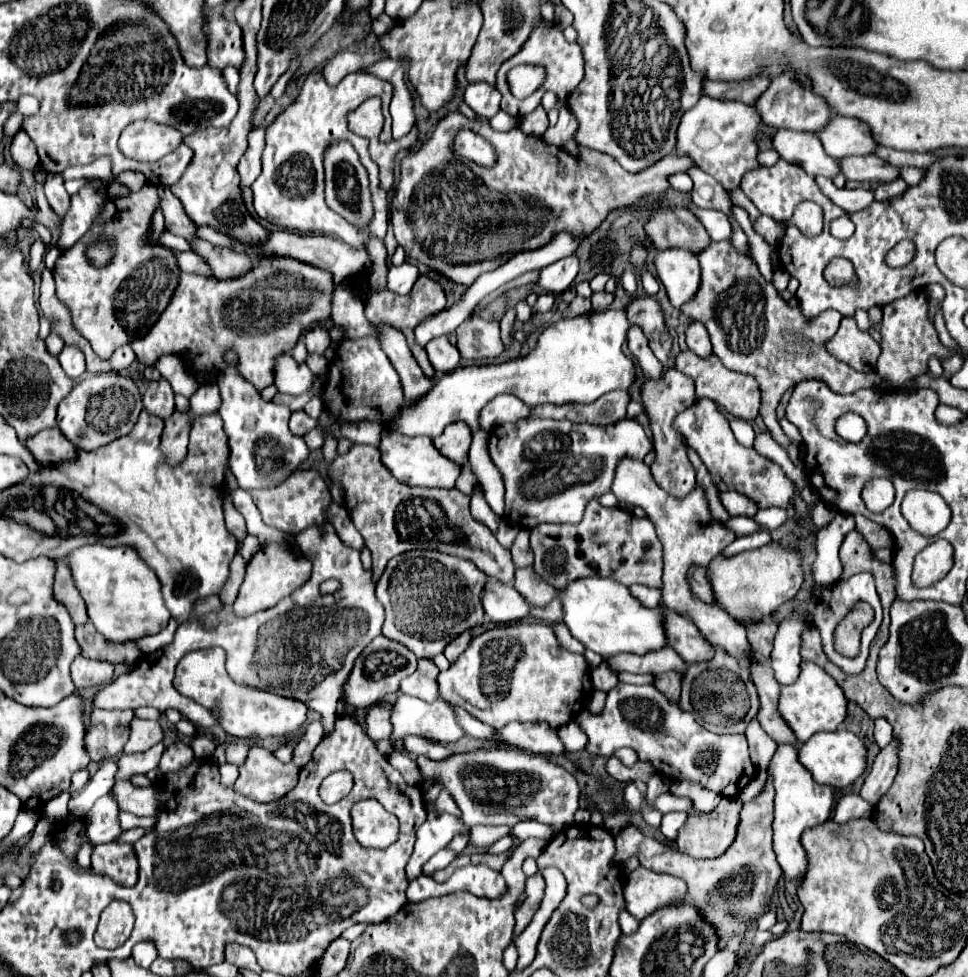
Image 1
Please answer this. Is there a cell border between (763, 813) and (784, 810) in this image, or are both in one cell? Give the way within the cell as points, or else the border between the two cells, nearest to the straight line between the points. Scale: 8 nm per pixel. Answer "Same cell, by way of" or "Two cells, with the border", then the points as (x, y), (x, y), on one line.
Two cells, with the border (768, 774), (773, 776), (773, 785), (776, 791), (774, 798), (774, 821), (772, 823), (773, 847), (777, 861), (780, 863), (783, 871), (782, 875)

